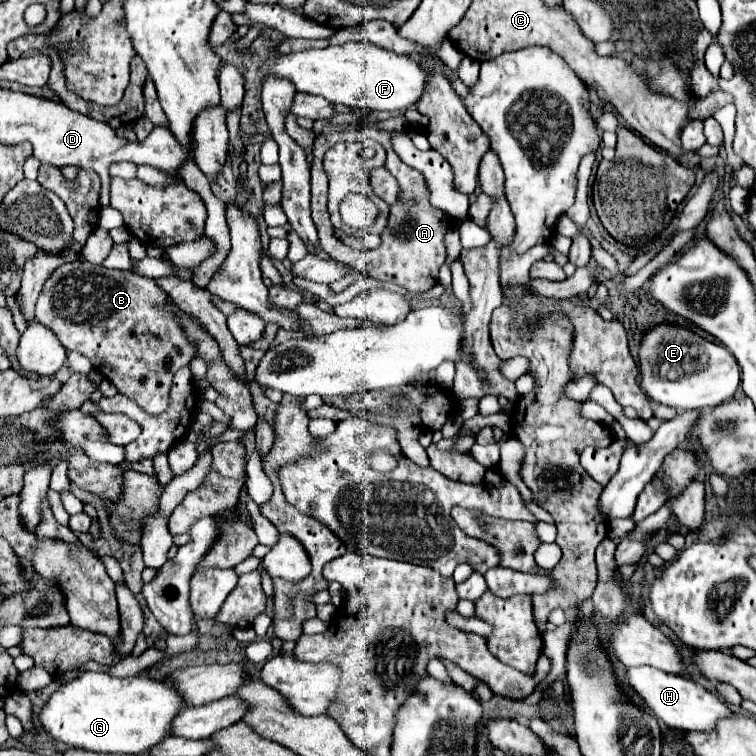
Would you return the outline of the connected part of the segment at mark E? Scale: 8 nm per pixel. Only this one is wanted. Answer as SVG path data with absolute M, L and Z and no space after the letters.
M661 324L651 328L641 340L639 362L641 388L645 394L653 402L677 410L703 410L729 402L741 384L739 364L725 346L713 344L679 326Z

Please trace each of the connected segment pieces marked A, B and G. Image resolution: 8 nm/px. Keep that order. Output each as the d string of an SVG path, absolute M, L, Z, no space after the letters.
M321 136L315 140L313 150L313 166L311 166L311 218L319 232L319 244L321 248L341 262L349 262L351 266L359 268L365 274L373 274L379 280L395 282L403 286L405 290L427 290L433 288L439 282L439 268L447 260L447 248L445 248L445 234L453 226L453 216L445 210L435 208L429 202L429 188L421 172L413 170L395 152L387 152L385 168L397 178L399 182L399 200L391 206L387 228L381 232L381 246L369 252L353 250L351 246L345 246L337 236L335 228L331 226L329 212L327 212L327 174L323 170L323 152L321 152Z
M75 260L59 266L45 280L43 290L37 298L35 320L59 334L59 340L67 350L75 350L89 358L93 368L109 382L113 382L119 394L133 400L147 414L159 416L169 408L169 390L173 374L181 366L187 366L195 356L195 350L189 344L185 332L181 330L181 324L171 304L173 302L167 292L163 292L157 282L153 282L153 278L125 270L109 270L85 260Z
M83 672L79 678L63 684L39 712L41 728L57 742L65 742L71 748L91 750L97 754L147 754L151 746L171 736L173 716L185 708L181 696L165 682L153 680L145 674L131 678L115 678L105 672Z

